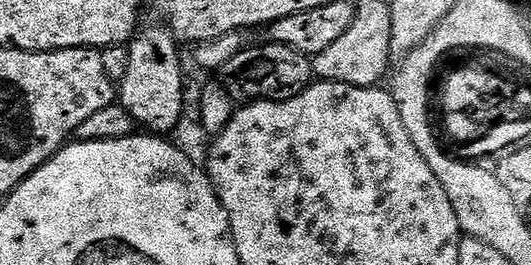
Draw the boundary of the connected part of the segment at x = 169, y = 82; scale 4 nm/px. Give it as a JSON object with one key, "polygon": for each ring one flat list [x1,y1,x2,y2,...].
{"polygon":[[163,29,155,35,135,34,128,46,130,60,128,73,120,83,120,104,134,118,135,124,142,123,147,132,170,133,182,119,182,59,178,56,180,43,169,30]]}

